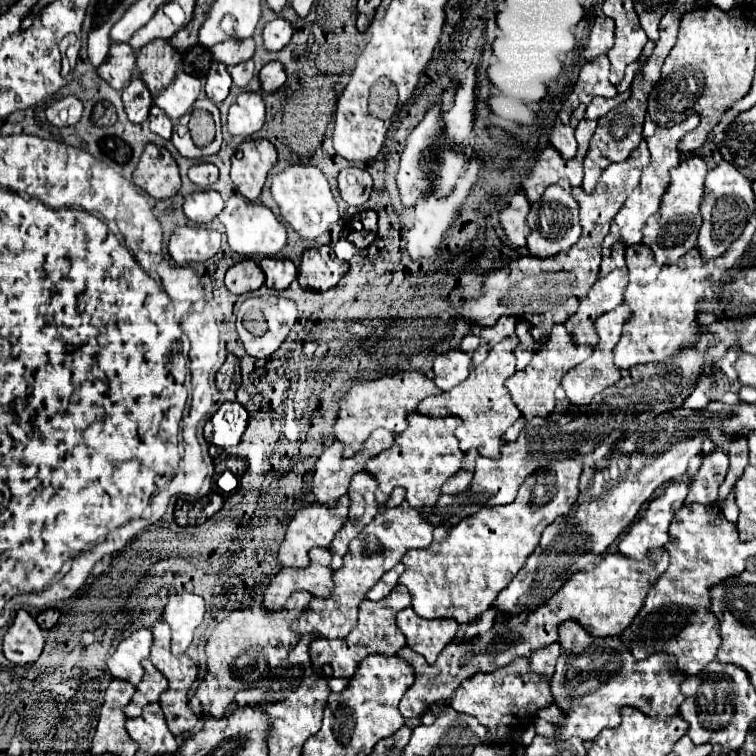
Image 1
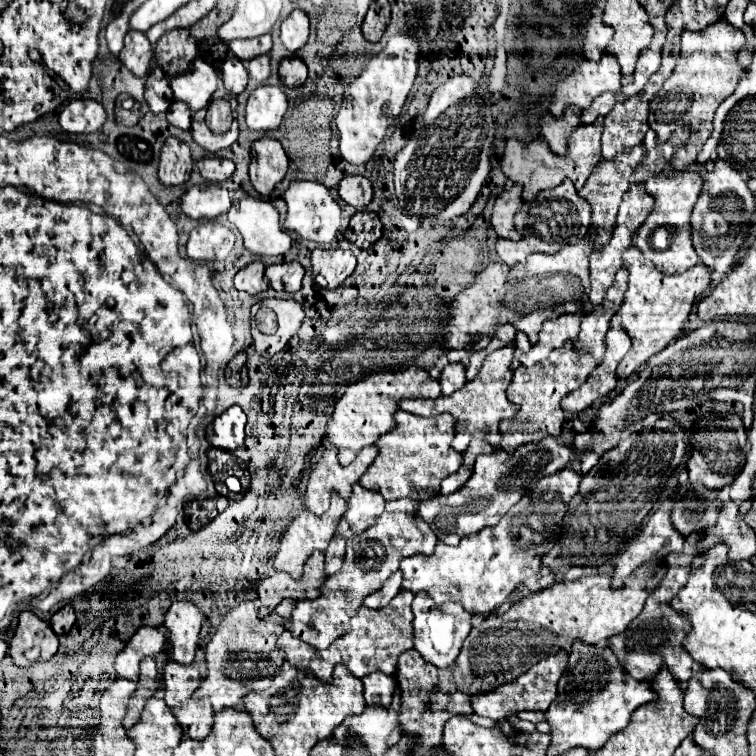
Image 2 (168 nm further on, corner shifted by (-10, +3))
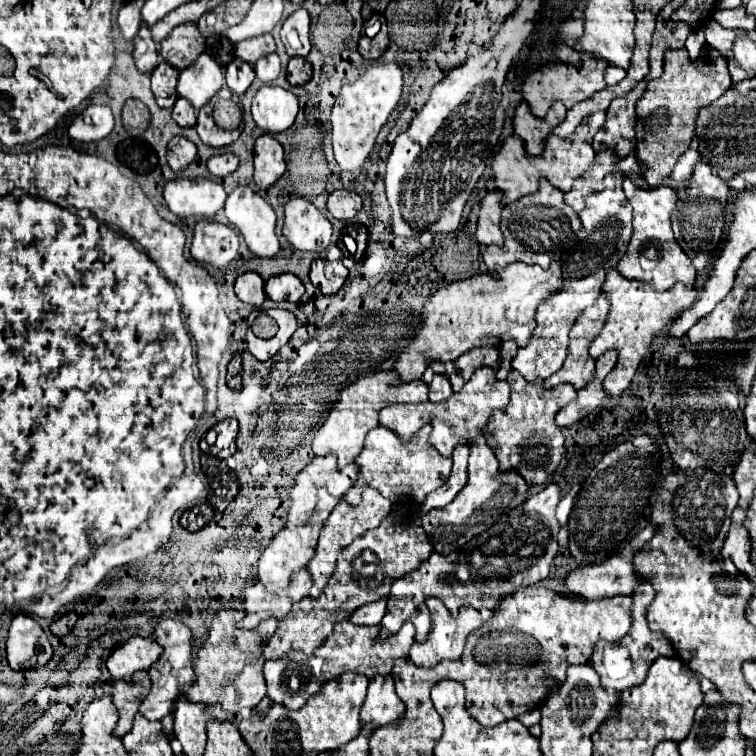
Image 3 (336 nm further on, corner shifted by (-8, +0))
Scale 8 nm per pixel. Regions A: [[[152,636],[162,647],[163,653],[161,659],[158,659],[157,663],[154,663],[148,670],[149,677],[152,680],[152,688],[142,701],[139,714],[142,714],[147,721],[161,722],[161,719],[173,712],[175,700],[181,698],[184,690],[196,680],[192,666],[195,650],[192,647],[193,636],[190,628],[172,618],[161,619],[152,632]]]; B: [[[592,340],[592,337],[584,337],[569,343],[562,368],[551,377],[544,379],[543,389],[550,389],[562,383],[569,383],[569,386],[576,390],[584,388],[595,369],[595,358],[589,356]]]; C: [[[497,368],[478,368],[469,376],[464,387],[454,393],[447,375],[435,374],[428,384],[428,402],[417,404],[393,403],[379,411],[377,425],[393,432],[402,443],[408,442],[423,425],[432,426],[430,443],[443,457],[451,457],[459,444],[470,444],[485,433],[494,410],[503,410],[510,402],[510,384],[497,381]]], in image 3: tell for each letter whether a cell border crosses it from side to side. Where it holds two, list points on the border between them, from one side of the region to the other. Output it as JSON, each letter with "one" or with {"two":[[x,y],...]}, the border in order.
{"A":"one","B":"one","C":{"two":[[453,392],[444,401],[428,401]]}}

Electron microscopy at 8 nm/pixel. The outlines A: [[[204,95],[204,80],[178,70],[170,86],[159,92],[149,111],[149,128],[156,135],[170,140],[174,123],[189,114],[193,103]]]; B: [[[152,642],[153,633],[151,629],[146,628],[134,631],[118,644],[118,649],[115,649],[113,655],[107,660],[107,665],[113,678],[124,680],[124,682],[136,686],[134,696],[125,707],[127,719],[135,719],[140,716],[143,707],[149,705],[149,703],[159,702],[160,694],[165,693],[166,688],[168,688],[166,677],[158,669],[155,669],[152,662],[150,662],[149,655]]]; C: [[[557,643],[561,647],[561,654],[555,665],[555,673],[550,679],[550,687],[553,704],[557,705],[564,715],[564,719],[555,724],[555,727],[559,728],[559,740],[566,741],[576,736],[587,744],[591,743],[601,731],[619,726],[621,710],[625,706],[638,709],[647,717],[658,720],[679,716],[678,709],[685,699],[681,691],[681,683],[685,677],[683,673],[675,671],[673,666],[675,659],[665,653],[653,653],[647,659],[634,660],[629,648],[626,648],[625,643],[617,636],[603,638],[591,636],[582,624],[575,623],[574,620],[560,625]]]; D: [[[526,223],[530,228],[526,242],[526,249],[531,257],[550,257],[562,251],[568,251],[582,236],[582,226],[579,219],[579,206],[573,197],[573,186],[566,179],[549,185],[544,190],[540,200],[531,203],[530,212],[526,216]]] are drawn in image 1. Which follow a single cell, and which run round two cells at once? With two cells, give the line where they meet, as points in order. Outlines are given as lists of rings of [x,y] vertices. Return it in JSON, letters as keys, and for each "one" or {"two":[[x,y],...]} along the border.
{"A":{"two":[[154,104],[164,113],[174,122]]},"B":{"two":[[148,658],[146,657],[140,662],[142,676],[137,685]]},"C":"one","D":"one"}

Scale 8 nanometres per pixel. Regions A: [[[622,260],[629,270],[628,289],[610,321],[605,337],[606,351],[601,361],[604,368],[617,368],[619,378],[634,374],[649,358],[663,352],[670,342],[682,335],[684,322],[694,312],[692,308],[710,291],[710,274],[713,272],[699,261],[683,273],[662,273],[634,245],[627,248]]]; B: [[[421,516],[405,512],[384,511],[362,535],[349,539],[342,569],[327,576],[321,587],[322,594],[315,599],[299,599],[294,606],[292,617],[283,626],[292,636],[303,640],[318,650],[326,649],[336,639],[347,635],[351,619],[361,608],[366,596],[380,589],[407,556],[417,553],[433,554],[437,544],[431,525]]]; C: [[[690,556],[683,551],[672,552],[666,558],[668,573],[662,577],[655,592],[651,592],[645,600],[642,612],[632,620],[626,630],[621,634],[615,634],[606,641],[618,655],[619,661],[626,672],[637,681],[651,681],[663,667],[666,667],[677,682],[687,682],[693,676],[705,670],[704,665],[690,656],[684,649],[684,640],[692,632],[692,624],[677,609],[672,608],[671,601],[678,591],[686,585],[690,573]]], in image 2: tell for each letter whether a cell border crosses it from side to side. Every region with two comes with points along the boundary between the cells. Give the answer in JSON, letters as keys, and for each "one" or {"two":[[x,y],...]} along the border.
{"A":{"two":[[610,327],[620,326],[630,338],[630,347],[617,363],[617,367]]},"B":"one","C":"one"}

